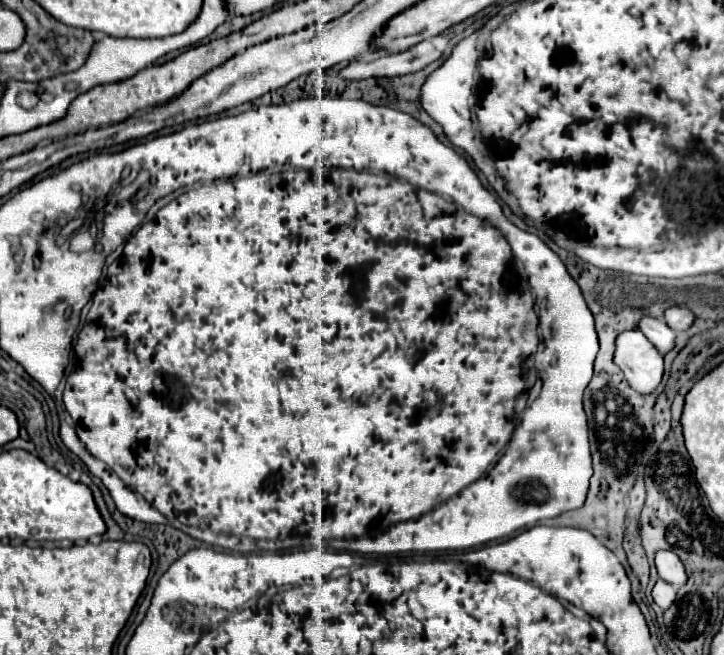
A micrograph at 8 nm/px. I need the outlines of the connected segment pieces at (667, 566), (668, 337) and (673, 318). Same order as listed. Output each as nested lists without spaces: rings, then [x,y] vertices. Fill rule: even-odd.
[[[661,550],[655,554],[655,566],[657,566],[657,572],[659,576],[669,582],[669,584],[675,584],[675,588],[681,588],[687,580],[685,576],[685,566],[681,564],[681,560],[677,558],[677,554],[669,552],[669,550]]]
[[[645,316],[645,320],[639,322],[639,330],[651,340],[651,344],[657,348],[657,352],[661,352],[663,356],[673,350],[675,346],[675,332],[665,324],[665,320],[661,318],[649,318]]]
[[[675,306],[675,308],[665,310],[665,320],[667,320],[667,324],[669,324],[675,332],[681,332],[681,330],[691,328],[691,324],[695,322],[695,316],[689,312],[689,308]]]

